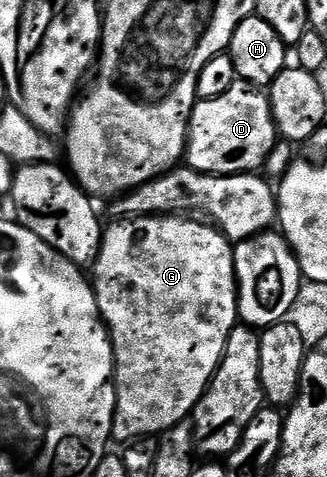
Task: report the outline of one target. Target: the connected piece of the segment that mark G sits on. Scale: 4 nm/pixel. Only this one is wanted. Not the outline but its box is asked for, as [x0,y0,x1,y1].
[94,214,241,444]

